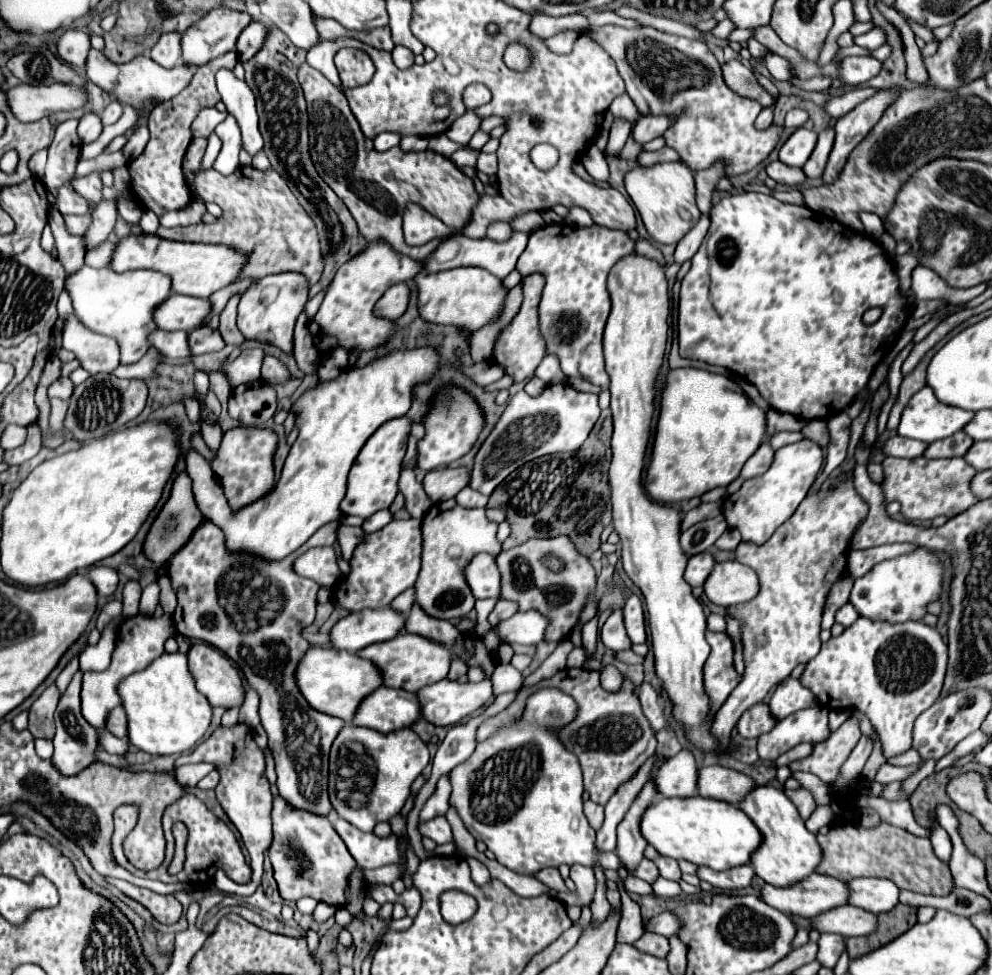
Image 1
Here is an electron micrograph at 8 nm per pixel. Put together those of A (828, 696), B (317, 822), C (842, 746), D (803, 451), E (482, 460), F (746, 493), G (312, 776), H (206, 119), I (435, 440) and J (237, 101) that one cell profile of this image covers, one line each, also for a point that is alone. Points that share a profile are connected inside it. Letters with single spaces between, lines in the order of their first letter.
A
B
C
D F
E
G
H
I
J

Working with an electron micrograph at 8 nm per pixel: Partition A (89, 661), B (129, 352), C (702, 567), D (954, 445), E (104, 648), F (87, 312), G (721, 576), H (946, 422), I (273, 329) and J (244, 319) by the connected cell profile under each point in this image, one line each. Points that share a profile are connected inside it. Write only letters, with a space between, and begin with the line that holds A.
A E
B F
C
D
G
H
I J

